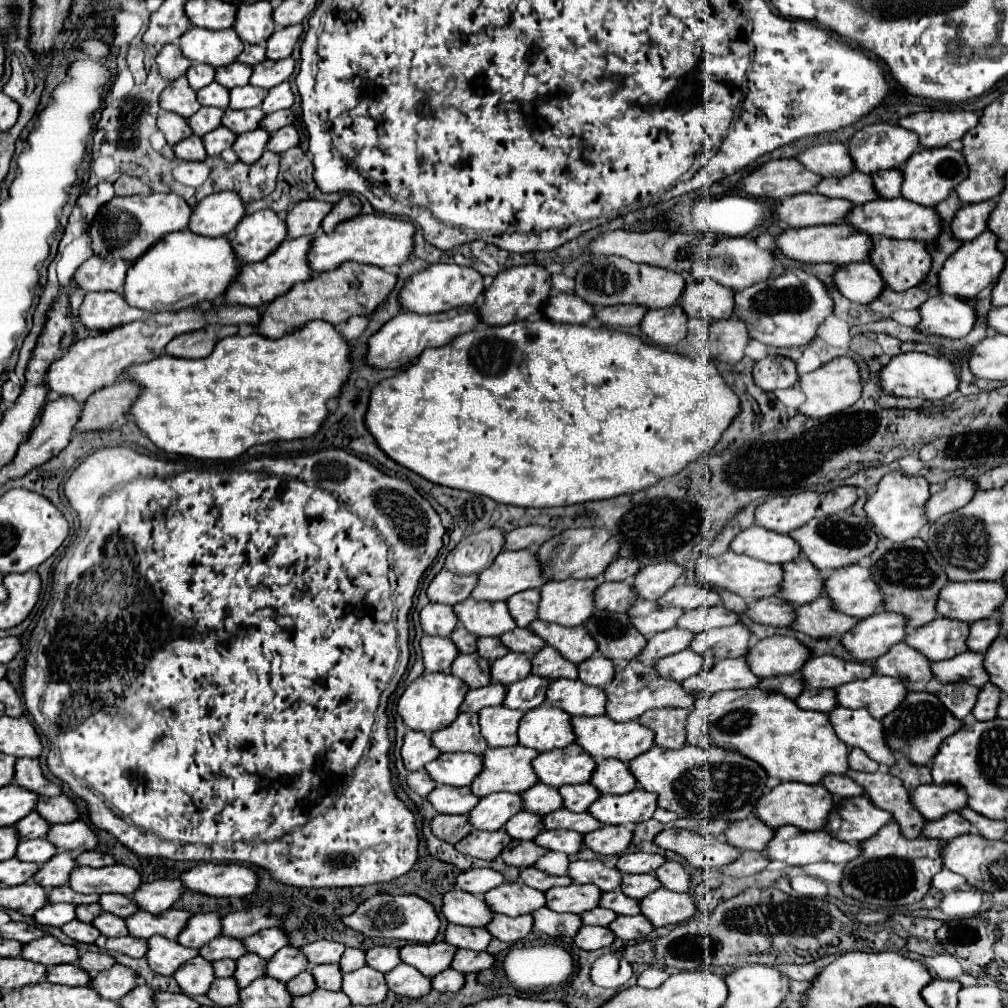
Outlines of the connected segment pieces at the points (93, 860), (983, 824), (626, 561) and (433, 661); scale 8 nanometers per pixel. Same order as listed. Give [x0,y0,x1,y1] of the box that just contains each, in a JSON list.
[[75,850,115,868],[959,808,1005,840],[603,558,641,582],[421,638,459,672]]

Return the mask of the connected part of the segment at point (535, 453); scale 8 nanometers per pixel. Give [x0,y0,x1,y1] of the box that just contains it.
[365,318,739,508]

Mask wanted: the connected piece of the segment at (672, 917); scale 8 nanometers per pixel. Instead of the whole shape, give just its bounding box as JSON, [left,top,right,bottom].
[641,888,697,926]

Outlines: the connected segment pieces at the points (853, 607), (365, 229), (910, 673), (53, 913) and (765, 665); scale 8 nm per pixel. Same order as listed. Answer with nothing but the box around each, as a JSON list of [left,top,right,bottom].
[[823,564,881,620],[309,214,415,272],[873,642,931,692],[33,904,73,926],[747,636,809,678]]

